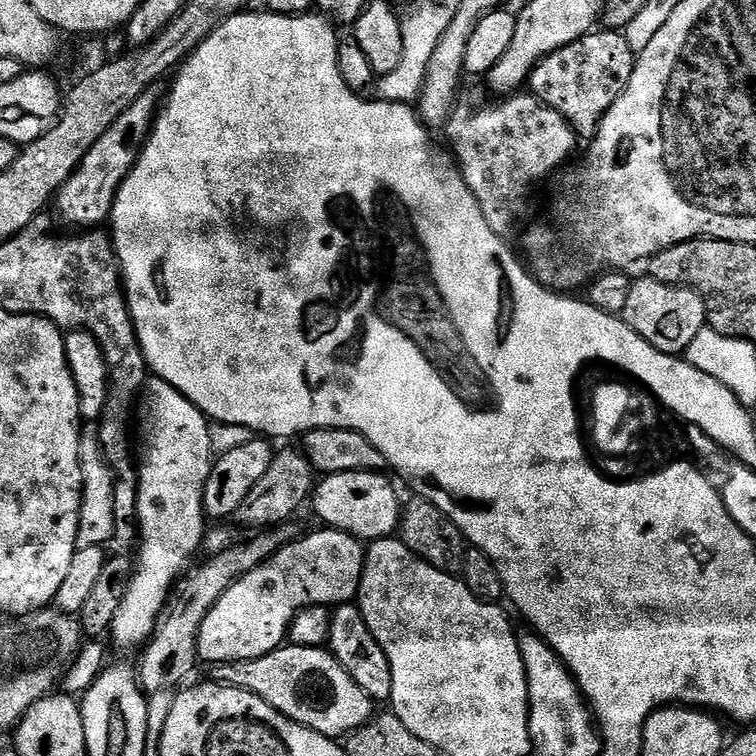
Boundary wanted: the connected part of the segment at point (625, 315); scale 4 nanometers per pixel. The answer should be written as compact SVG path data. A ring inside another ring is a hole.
M651 278L633 279L632 289L626 301L626 310L622 313L622 319L627 322L636 333L650 346L654 346L659 352L665 352L667 356L680 356L687 353L690 342L698 338L698 334L706 326L708 315L704 299L693 288L681 288L678 284L663 284Z

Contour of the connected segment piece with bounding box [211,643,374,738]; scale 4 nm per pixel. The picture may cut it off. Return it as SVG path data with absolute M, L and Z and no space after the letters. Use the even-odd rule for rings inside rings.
M289 643L262 658L215 665L211 672L213 681L258 694L262 702L274 706L274 710L286 718L323 736L347 737L374 715L374 701L350 678L350 674L346 674L327 647L303 648Z

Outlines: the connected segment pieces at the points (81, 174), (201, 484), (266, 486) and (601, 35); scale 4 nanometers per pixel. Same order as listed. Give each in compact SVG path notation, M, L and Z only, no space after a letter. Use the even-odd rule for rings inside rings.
M159 87L147 88L134 102L120 115L118 122L94 142L94 146L82 158L82 162L74 170L74 174L60 187L54 197L54 208L60 211L60 220L69 224L72 230L96 230L100 224L109 219L114 206L114 198L122 182L130 174L130 170L138 162L140 149L148 141L152 126L162 107L162 92Z
M149 378L144 384L144 391L138 401L138 424L140 420L140 444L138 440L138 479L140 485L138 486L138 514L137 518L140 520L140 527L138 529L138 549L140 553L135 553L134 567L132 569L132 577L128 583L126 594L122 598L122 606L118 606L118 610L114 614L114 622L110 629L110 640L113 640L120 648L136 648L147 645L148 641L152 639L153 632L158 627L158 621L161 619L162 613L165 611L166 605L169 603L168 591L176 584L176 579L183 574L188 568L188 563L196 556L196 551L199 548L203 549L206 544L206 517L204 515L204 491L206 490L206 478L210 478L210 470L214 463L214 451L212 452L212 432L210 421L203 412L198 410L198 406L194 406L194 402L190 402L183 394L174 386L170 386L170 382L161 380L159 378Z
M284 448L273 455L270 470L262 474L258 486L246 494L246 502L238 506L234 517L235 523L245 524L252 530L271 530L285 522L291 521L292 516L300 507L305 507L306 501L314 491L314 469L303 451Z
M593 30L588 35L562 46L554 54L536 63L536 69L528 75L527 87L550 110L556 110L566 118L581 141L591 141L600 128L605 114L618 102L630 82L630 74L636 65L637 53L630 50L626 38L616 30Z

